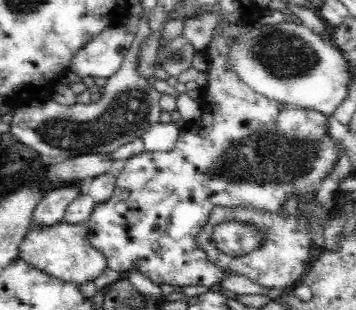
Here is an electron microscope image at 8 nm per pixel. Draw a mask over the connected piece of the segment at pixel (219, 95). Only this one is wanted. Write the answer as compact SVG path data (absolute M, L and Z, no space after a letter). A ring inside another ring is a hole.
M214 38L206 48L211 65L206 71L207 86L198 94L202 109L200 118L186 124L170 152L144 151L130 157L116 173L114 194L93 208L87 220L88 239L92 247L106 258L108 269L122 274L138 271L156 285L216 285L229 274L213 266L195 242L214 206L247 206L276 212L282 208L288 194L306 200L312 198L320 180L334 168L338 149L326 131L326 117L322 113L271 101L255 93L224 63L232 43L232 38Z

